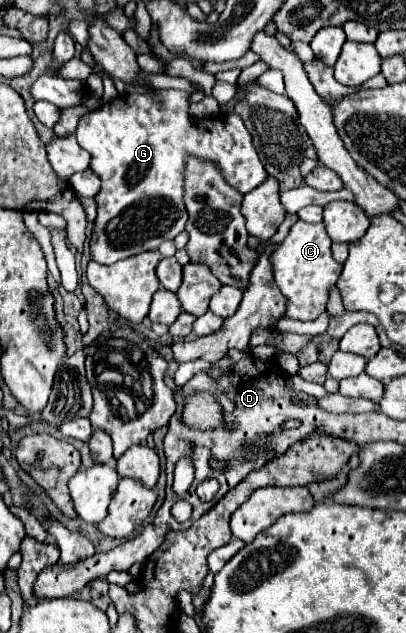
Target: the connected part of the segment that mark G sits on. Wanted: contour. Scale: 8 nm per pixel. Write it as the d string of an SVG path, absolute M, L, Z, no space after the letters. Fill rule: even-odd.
M163 89L159 91L157 97L149 93L129 93L117 97L109 103L103 103L91 115L81 117L77 127L77 141L83 149L91 153L89 167L93 167L93 173L97 173L101 179L101 191L95 197L97 219L89 245L93 261L101 265L111 265L119 259L127 259L137 253L159 249L163 241L175 239L175 235L185 229L187 211L183 205L183 165L187 153L215 161L221 167L227 183L233 185L243 195L267 179L265 167L253 147L251 133L245 129L237 113L225 113L213 121L193 119L189 117L187 107L189 107L189 93Z

